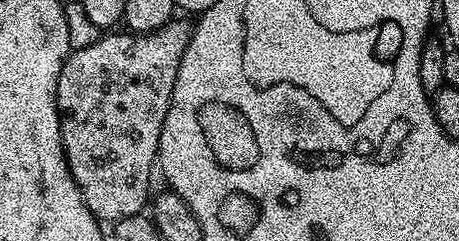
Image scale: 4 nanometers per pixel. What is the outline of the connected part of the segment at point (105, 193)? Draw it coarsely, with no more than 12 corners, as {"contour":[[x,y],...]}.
{"contour":[[192,33],[66,57],[66,163],[103,223],[147,209]]}

